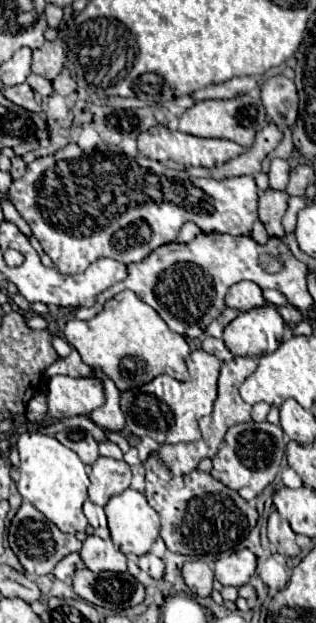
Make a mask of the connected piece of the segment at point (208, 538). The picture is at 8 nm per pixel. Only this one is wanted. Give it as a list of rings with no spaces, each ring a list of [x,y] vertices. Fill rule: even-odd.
[[[153,452],[143,462],[147,488],[147,502],[161,516],[161,538],[167,548],[177,554],[215,554],[235,548],[257,524],[257,510],[249,506],[235,490],[227,488],[223,482],[215,480],[211,474],[193,470],[185,476],[175,476],[167,464]]]

